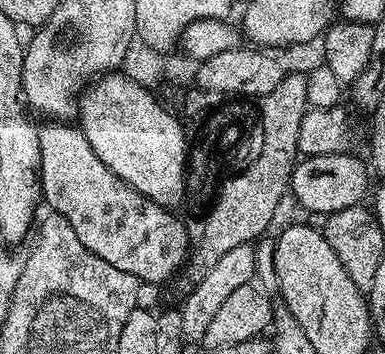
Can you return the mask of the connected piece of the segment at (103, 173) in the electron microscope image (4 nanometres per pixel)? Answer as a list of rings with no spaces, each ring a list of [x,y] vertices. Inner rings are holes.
[[[46,123],[39,128],[40,135],[40,176],[42,179],[42,201],[50,204],[49,208],[68,219],[72,223],[72,231],[76,231],[80,243],[92,251],[92,255],[100,255],[104,263],[112,263],[119,271],[128,271],[128,275],[136,275],[139,283],[146,281],[150,285],[162,285],[174,272],[181,270],[188,261],[190,235],[187,222],[177,221],[171,210],[165,205],[158,205],[141,197],[131,185],[124,183],[104,163],[100,163],[100,155],[92,151],[88,139],[81,128],[72,129],[68,123]]]

